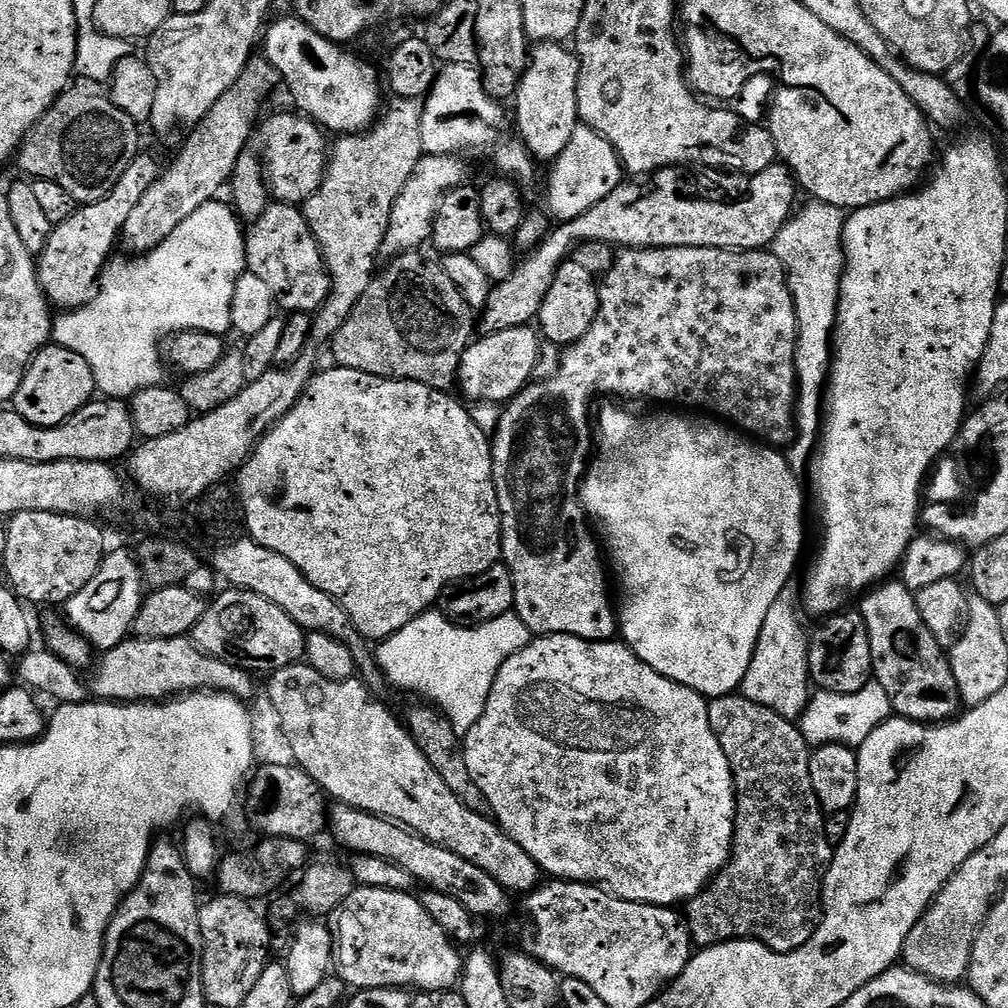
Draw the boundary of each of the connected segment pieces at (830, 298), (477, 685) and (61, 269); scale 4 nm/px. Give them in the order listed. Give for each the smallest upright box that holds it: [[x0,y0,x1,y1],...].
[[770,200,846,473],[374,610,533,734],[36,155,162,309]]

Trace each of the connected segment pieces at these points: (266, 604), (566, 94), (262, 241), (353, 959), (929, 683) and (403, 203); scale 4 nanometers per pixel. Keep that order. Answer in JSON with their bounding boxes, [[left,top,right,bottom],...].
[[190,587,306,674],[516,42,580,161],[244,202,332,314],[330,886,465,994],[859,582,962,724],[380,154,469,258]]

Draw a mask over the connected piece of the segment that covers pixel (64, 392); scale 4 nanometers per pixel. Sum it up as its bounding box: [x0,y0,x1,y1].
[10,342,96,428]

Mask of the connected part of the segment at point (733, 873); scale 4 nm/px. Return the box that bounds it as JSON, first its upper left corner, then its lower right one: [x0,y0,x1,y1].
[686,694,834,952]

